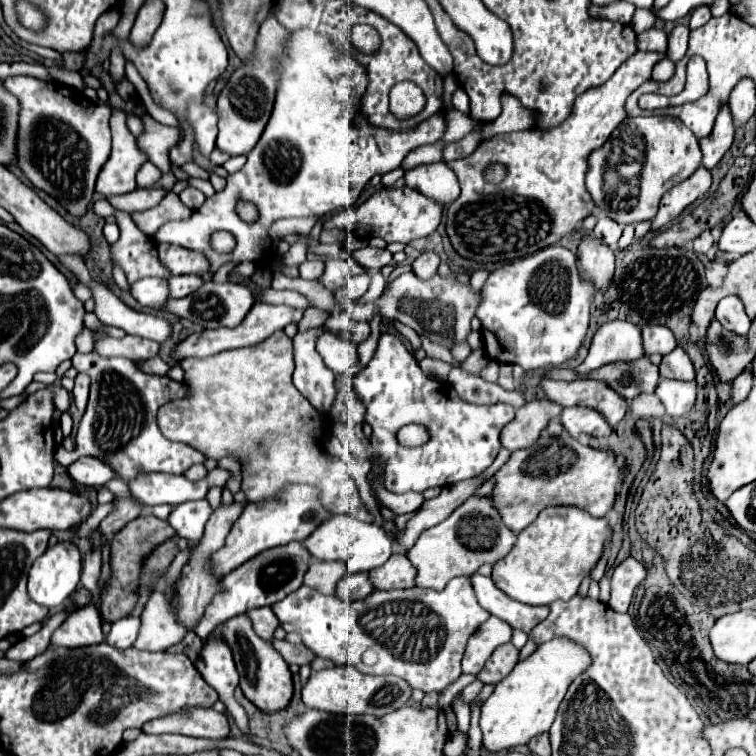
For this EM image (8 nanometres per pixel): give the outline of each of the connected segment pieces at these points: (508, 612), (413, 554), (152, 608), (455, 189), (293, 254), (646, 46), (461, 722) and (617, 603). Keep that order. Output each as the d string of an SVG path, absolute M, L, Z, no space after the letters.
M474 575L470 577L478 603L490 611L492 615L496 615L498 619L506 621L510 627L520 629L524 633L528 633L532 627L536 627L540 621L544 621L550 613L550 607L530 607L530 605L522 605L510 597L506 597L490 577L482 577L482 575Z
M490 495L470 497L460 507L456 507L446 521L426 529L406 555L418 571L418 587L444 589L454 577L474 575L484 563L494 565L514 547L516 539L518 535L502 523L500 511L494 507Z
M156 589L142 612L142 635L138 635L134 647L144 651L166 651L168 647L182 641L186 631L174 623L176 603Z
M438 161L434 165L422 165L414 167L404 173L404 183L410 189L420 191L422 195L434 199L440 205L450 205L458 199L460 187L454 171L446 167L444 161Z
M298 241L290 247L290 251L284 255L284 265L286 267L300 267L304 261L306 261L306 253L308 253L308 247L304 241Z
M650 29L638 35L638 49L640 51L654 51L654 53L666 53L666 33L660 29Z
M458 693L458 695L454 697L454 701L452 701L452 709L454 709L456 717L458 717L458 729L466 733L466 731L468 731L468 723L470 723L470 707L468 707L468 703L462 699L460 693Z
M628 557L626 561L622 561L614 573L612 573L612 597L610 597L610 607L614 607L614 611L618 613L626 613L628 605L632 601L632 593L634 589L644 581L646 577L646 567L644 563L640 563L634 557Z

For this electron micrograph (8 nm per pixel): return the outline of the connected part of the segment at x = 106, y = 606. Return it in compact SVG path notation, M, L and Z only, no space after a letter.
M140 515L138 519L134 519L134 523L128 523L114 539L112 539L112 581L106 589L106 593L102 595L102 619L104 621L116 621L126 617L134 603L136 603L136 581L138 581L138 573L140 573L140 565L142 559L162 541L166 541L168 537L174 535L174 529L168 527L166 521L156 519L154 515Z

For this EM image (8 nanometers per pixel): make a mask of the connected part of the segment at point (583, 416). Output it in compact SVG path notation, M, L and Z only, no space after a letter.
M566 407L562 411L562 425L572 437L578 437L580 433L608 437L612 433L612 427L604 419L604 415L590 407Z

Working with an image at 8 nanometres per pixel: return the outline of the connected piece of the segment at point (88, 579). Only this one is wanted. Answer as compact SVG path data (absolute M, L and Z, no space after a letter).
M92 549L92 553L86 555L84 569L82 569L82 585L94 593L92 603L96 603L96 599L98 599L98 589L96 589L98 575L100 575L100 551Z

